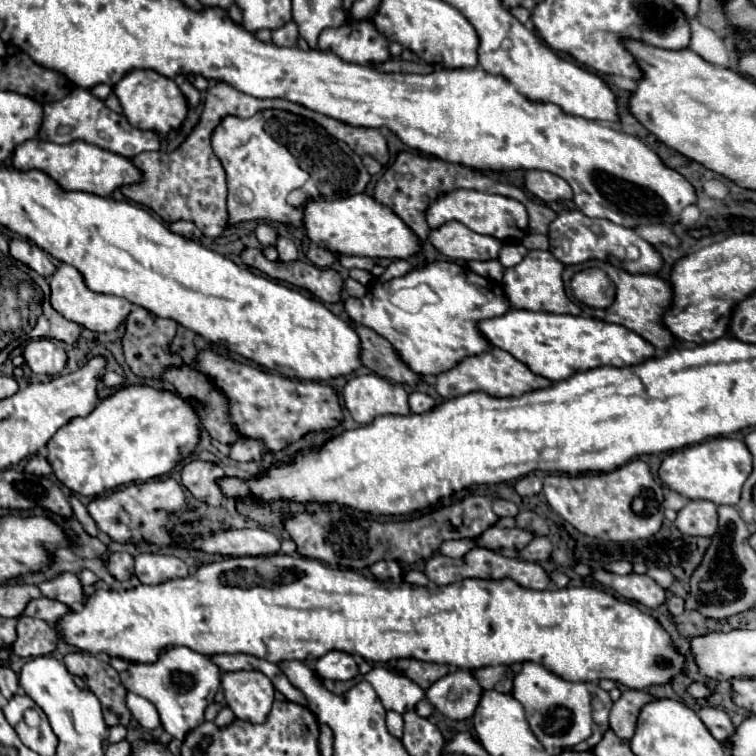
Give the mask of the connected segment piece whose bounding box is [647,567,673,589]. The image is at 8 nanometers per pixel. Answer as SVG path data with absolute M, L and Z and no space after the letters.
M653 567L653 569L649 569L647 571L647 575L651 577L651 579L655 579L661 587L669 587L671 583L673 583L673 575L667 571L667 569L657 569L657 567Z

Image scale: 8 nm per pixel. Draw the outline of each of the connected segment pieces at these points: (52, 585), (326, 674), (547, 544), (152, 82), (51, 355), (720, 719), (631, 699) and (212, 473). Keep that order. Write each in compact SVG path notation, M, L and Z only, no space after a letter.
M61 573L55 579L43 581L43 583L39 583L39 589L41 589L41 593L45 597L61 601L67 607L71 607L71 603L83 601L81 581L79 581L79 577L75 573Z
M329 651L321 659L317 659L315 671L323 679L339 679L347 681L357 675L357 663L349 653L343 651Z
M533 537L533 541L521 551L521 557L527 561L545 561L551 555L551 541L547 537Z
M133 69L113 87L113 93L119 99L125 117L137 129L167 133L171 129L177 129L181 125L181 121L185 119L187 111L189 111L187 101L183 97L183 93L179 91L179 87L175 85L175 81L169 79L169 77L159 75L157 71Z
M49 339L29 341L23 353L27 365L37 375L59 375L67 365L67 353Z
M703 707L699 713L701 721L707 725L707 729L711 731L711 735L719 741L719 743L727 743L729 737L735 733L735 723L731 721L731 717L723 711L723 709L715 709L715 707Z
M625 689L623 695L619 697L617 703L611 707L611 717L609 725L613 733L621 739L631 739L635 733L635 723L641 707L649 703L653 697L645 691L635 691L635 689Z
M191 461L181 471L181 483L191 491L191 495L215 507L223 505L227 499L219 487L219 479L223 477L225 473L219 465L205 461Z

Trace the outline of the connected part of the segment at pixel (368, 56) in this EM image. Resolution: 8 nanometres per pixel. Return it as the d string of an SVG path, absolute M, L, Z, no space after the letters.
M347 21L337 29L325 29L319 49L333 51L343 61L359 65L379 65L391 59L389 43L377 33L371 21Z

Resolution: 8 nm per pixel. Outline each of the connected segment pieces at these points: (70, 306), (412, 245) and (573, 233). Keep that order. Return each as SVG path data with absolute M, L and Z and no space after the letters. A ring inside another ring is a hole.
M61 263L55 269L53 277L49 279L49 287L51 287L51 305L53 305L53 309L57 313L61 313L65 319L75 321L81 327L85 327L89 331L95 331L95 333L109 333L109 331L117 329L121 325L121 321L129 315L131 307L133 307L129 301L125 301L121 297L101 295L101 293L95 293L95 291L87 289L87 285L83 283L81 273L73 265L67 265L67 263Z
M365 193L349 195L345 199L335 201L307 201L303 211L303 229L315 245L339 255L407 259L421 249L413 231L391 209L377 203L373 197Z
M563 211L563 213L559 213L551 221L547 237L549 237L549 251L563 265L577 265L577 263L583 263L587 259L601 259L601 261L611 261L615 265L621 263L619 267L623 267L629 273L657 273L659 267L661 267L661 255L653 249L653 245L643 241L631 229L615 225L609 219L591 219L591 217L583 215L581 211ZM629 245L635 245L639 249L641 255L639 255L637 261L627 259L625 249Z

